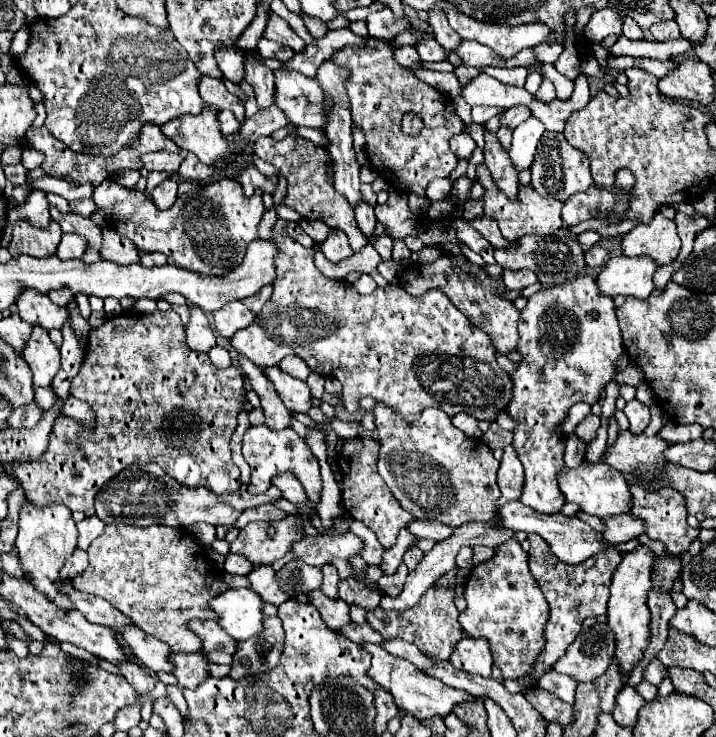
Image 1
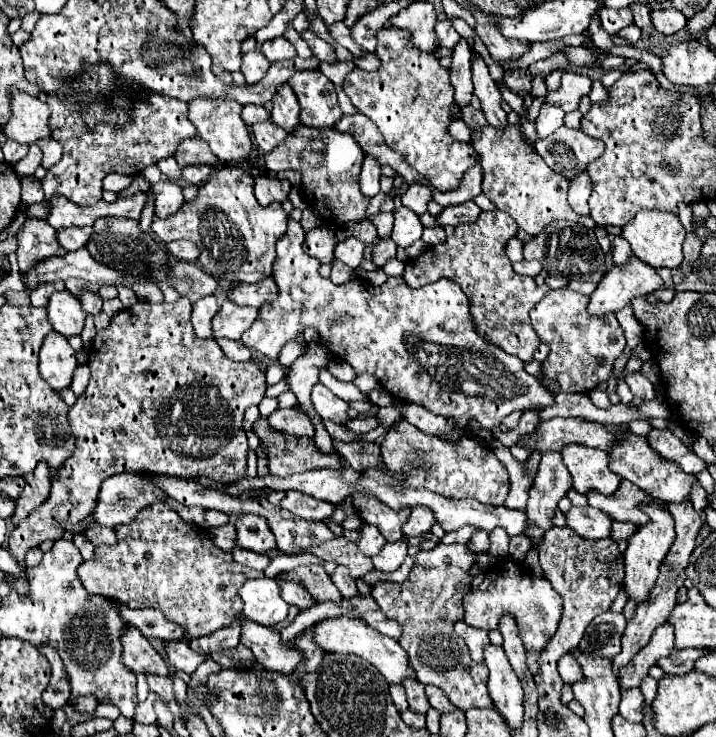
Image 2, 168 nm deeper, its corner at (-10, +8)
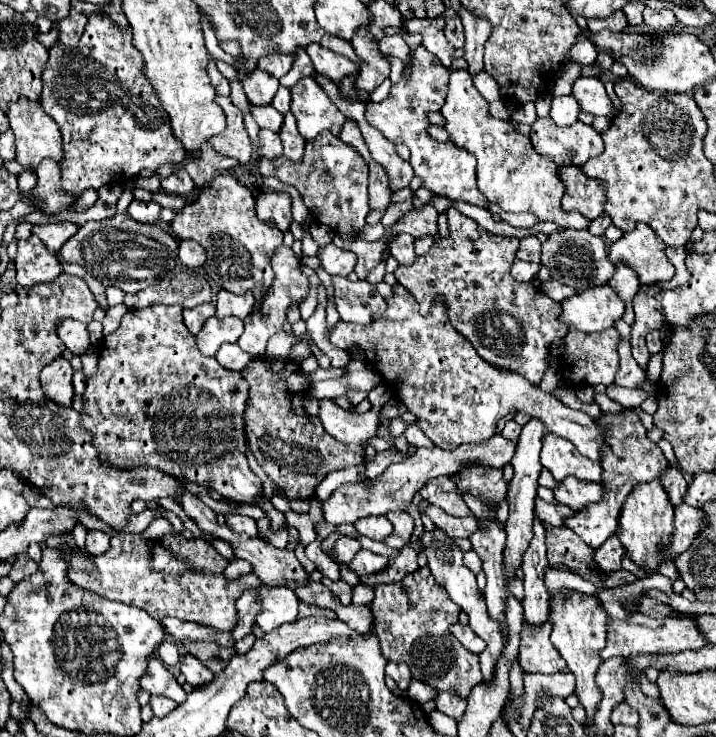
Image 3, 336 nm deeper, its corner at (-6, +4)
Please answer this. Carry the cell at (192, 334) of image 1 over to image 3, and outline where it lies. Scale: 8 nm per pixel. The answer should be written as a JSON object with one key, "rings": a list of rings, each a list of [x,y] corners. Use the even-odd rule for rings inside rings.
{"rings":[[[202,303],[194,309],[184,309],[184,325],[192,335],[198,335],[204,321],[214,315],[214,303]]]}

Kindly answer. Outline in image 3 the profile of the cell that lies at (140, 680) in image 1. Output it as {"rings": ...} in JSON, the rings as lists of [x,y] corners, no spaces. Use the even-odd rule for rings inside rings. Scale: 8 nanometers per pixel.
{"rings":[[[152,695],[148,703],[150,703],[150,707],[152,707],[156,717],[164,717],[176,707],[176,703],[172,699],[166,699],[166,697],[160,697],[160,695]]]}

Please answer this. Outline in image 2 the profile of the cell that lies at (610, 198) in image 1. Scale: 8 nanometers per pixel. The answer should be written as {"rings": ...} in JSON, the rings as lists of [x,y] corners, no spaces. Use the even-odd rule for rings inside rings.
{"rings":[[[582,171],[570,181],[570,191],[568,191],[568,203],[578,215],[590,214],[588,203],[590,193],[592,193],[592,179],[588,177],[586,171]]]}

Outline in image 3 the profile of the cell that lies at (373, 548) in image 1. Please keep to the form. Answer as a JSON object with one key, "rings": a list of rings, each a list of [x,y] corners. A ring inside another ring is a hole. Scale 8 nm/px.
{"rings":[[[340,537],[334,547],[336,547],[336,557],[342,563],[350,563],[350,559],[354,559],[354,555],[362,549],[360,541],[358,539],[350,539],[350,537]]]}

